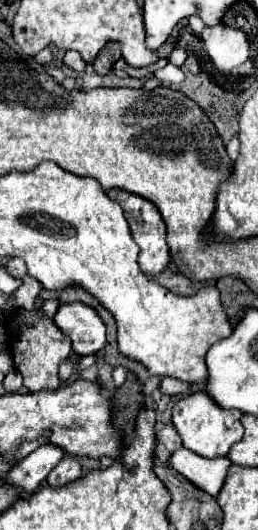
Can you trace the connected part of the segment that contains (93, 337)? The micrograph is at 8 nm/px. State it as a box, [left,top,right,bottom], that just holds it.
[52,302,106,356]

